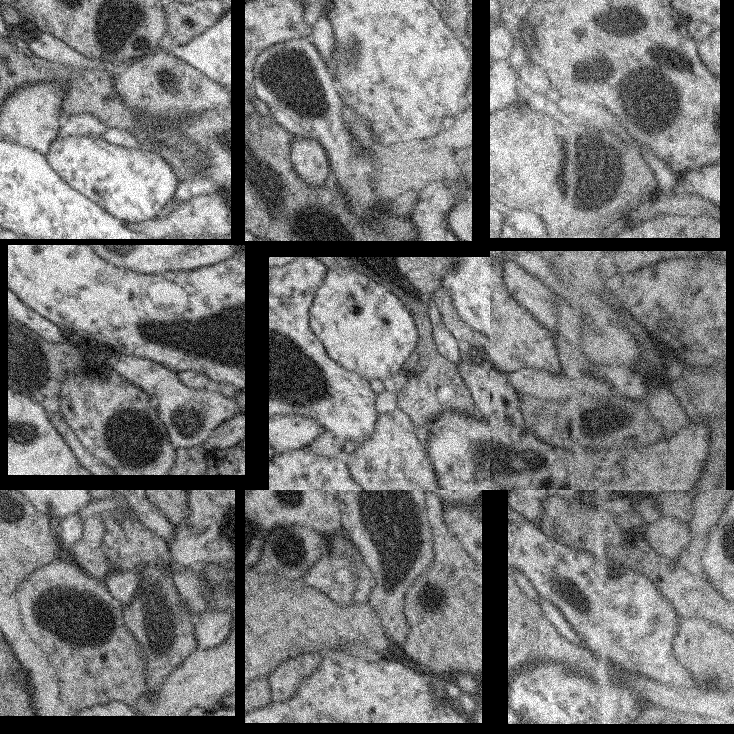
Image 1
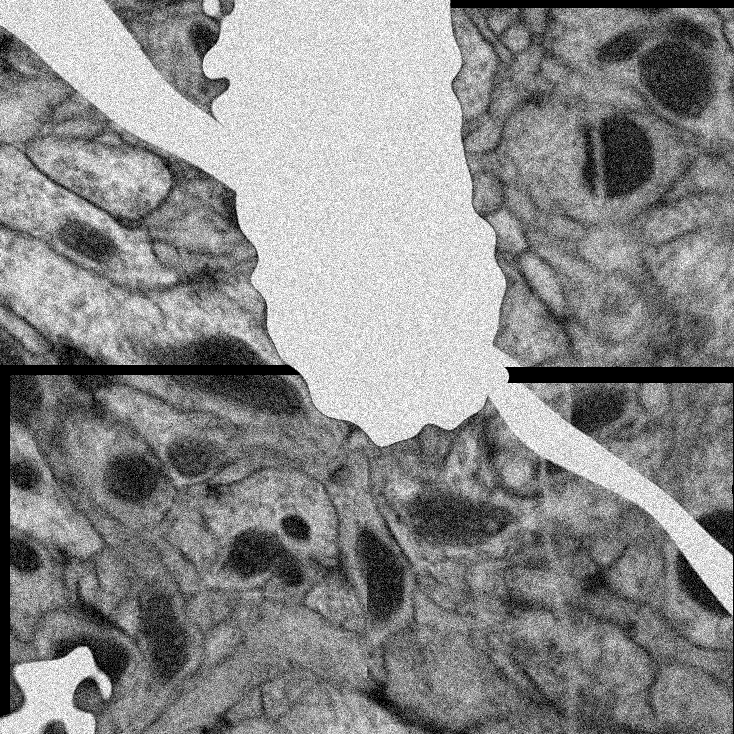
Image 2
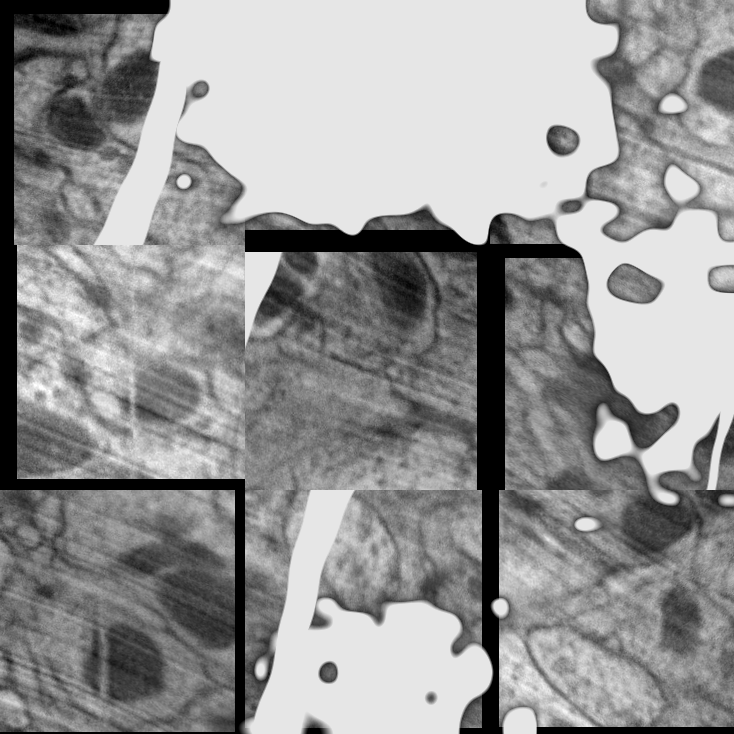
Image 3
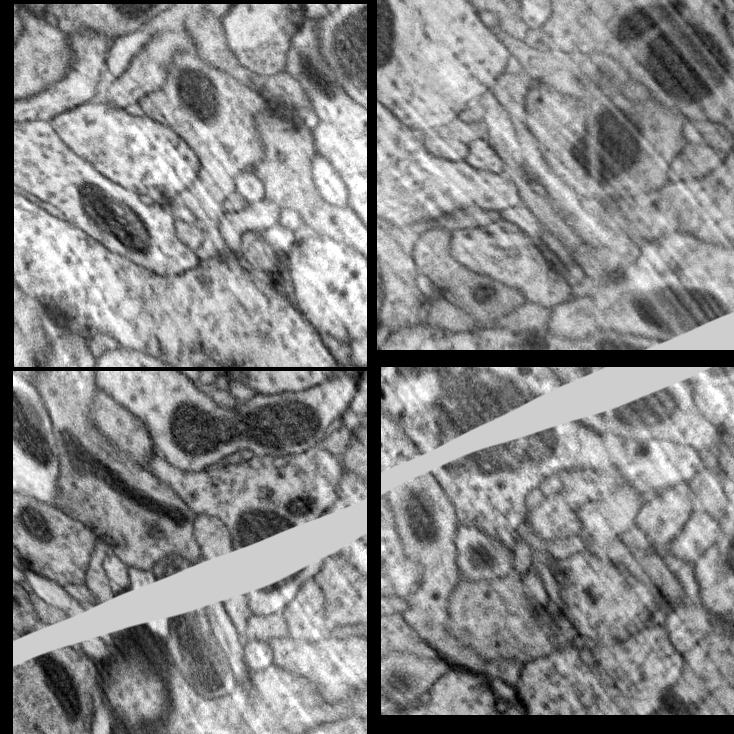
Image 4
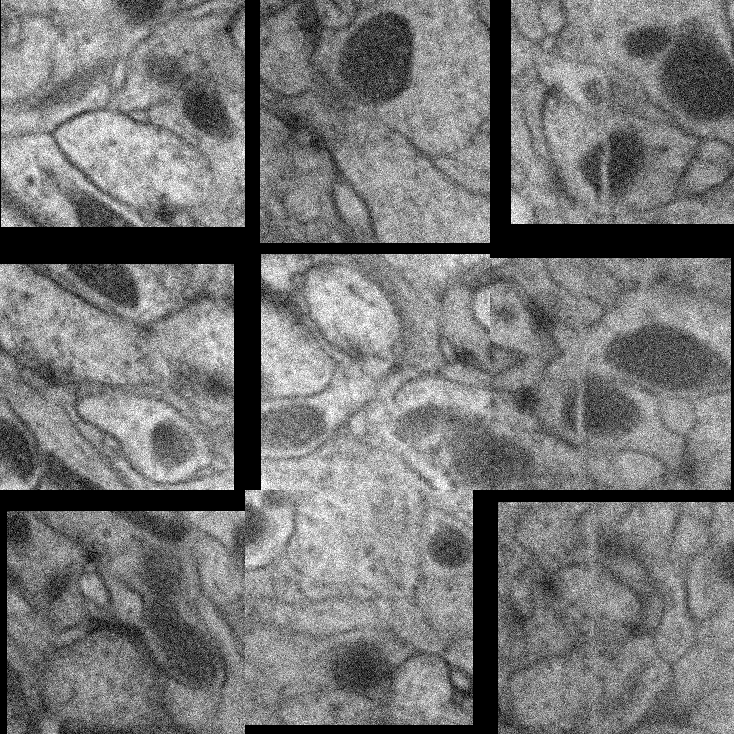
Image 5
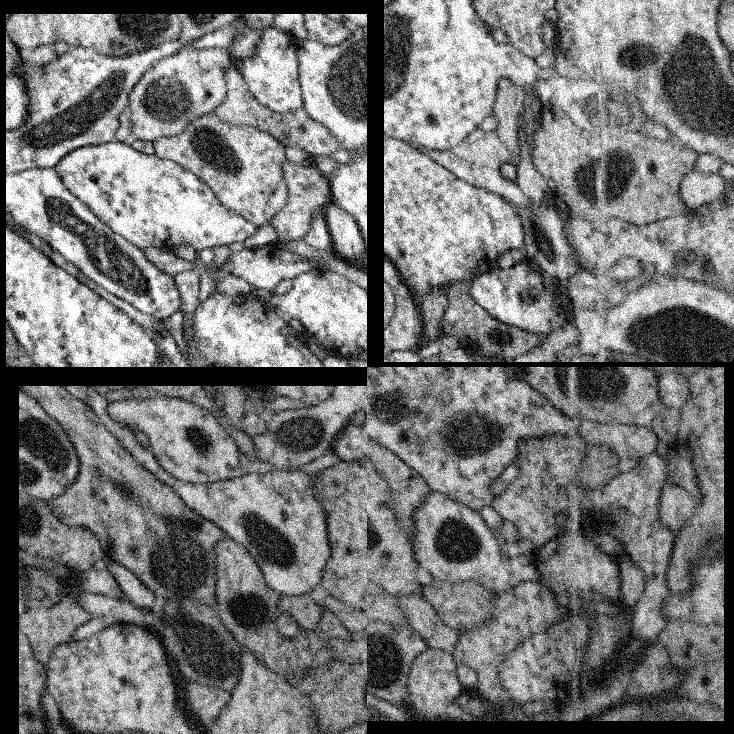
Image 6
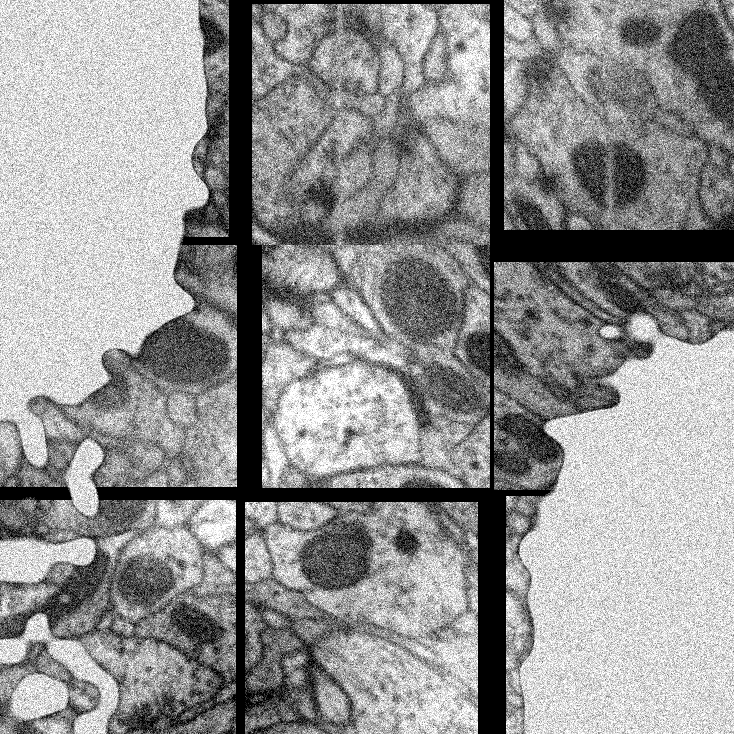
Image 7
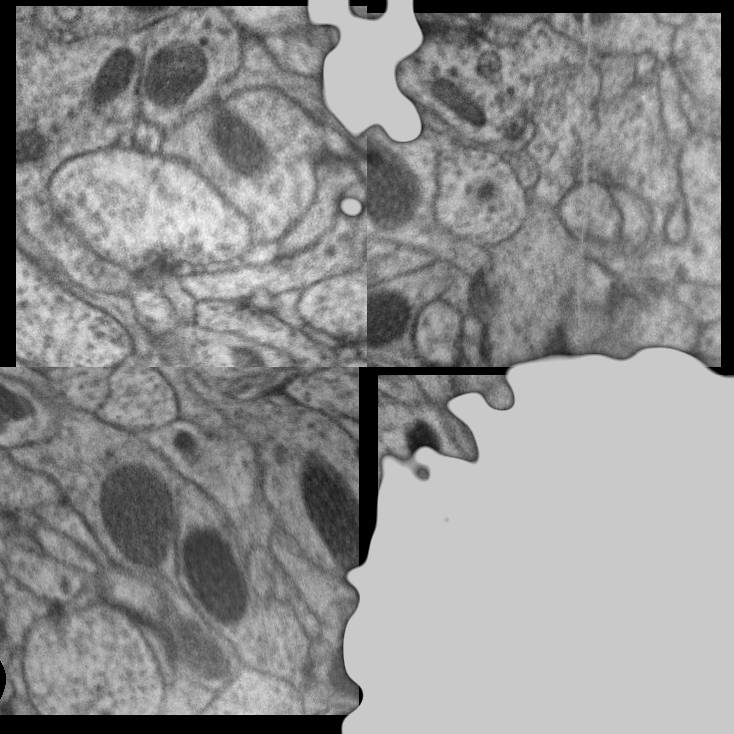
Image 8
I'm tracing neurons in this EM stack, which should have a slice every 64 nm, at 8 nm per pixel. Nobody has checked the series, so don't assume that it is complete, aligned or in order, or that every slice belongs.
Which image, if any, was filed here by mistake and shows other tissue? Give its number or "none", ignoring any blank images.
none

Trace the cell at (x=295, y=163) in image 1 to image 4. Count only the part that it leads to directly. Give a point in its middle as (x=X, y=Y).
(x=330, y=186)

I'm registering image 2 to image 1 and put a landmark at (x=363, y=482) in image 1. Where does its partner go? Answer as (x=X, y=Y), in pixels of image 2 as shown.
(x=336, y=506)

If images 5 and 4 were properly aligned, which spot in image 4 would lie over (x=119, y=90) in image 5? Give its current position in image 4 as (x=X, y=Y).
(x=115, y=83)

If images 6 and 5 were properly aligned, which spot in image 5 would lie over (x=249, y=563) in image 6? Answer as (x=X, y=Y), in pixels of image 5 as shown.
(x=236, y=566)

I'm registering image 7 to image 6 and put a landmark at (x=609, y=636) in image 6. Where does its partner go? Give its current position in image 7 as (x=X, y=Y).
(x=372, y=137)

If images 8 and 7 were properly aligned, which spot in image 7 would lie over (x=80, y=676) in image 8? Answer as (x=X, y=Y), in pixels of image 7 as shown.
(x=331, y=422)

